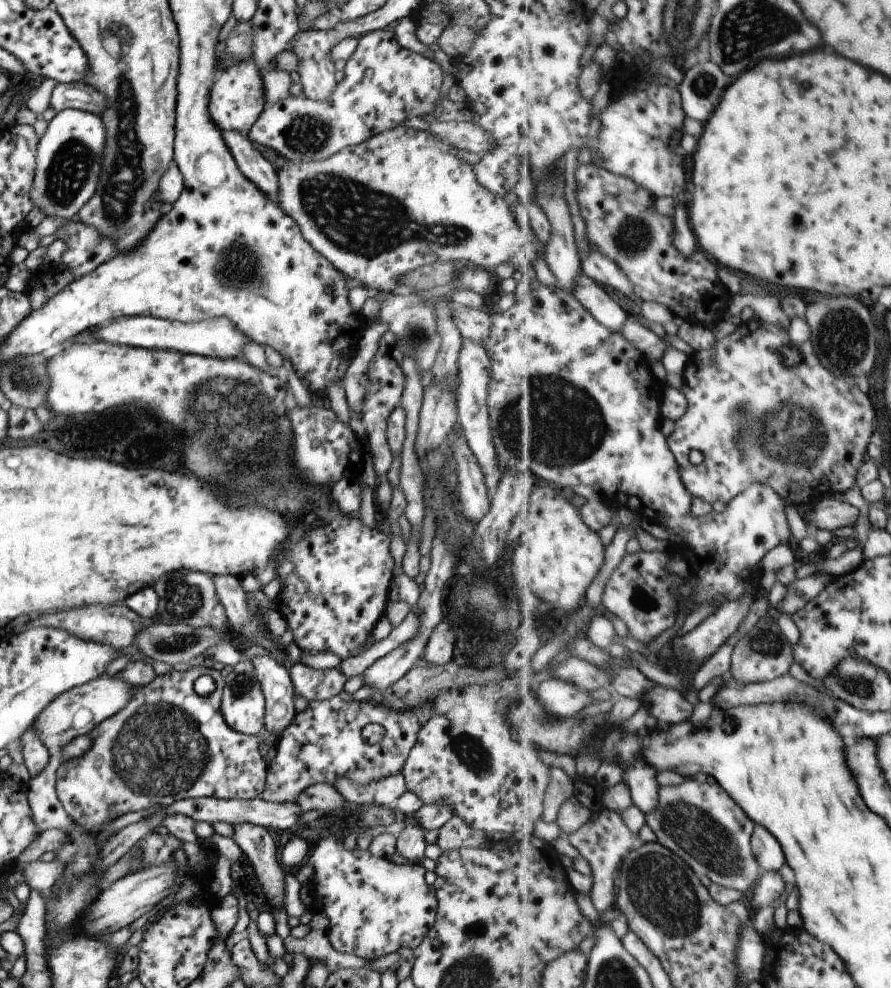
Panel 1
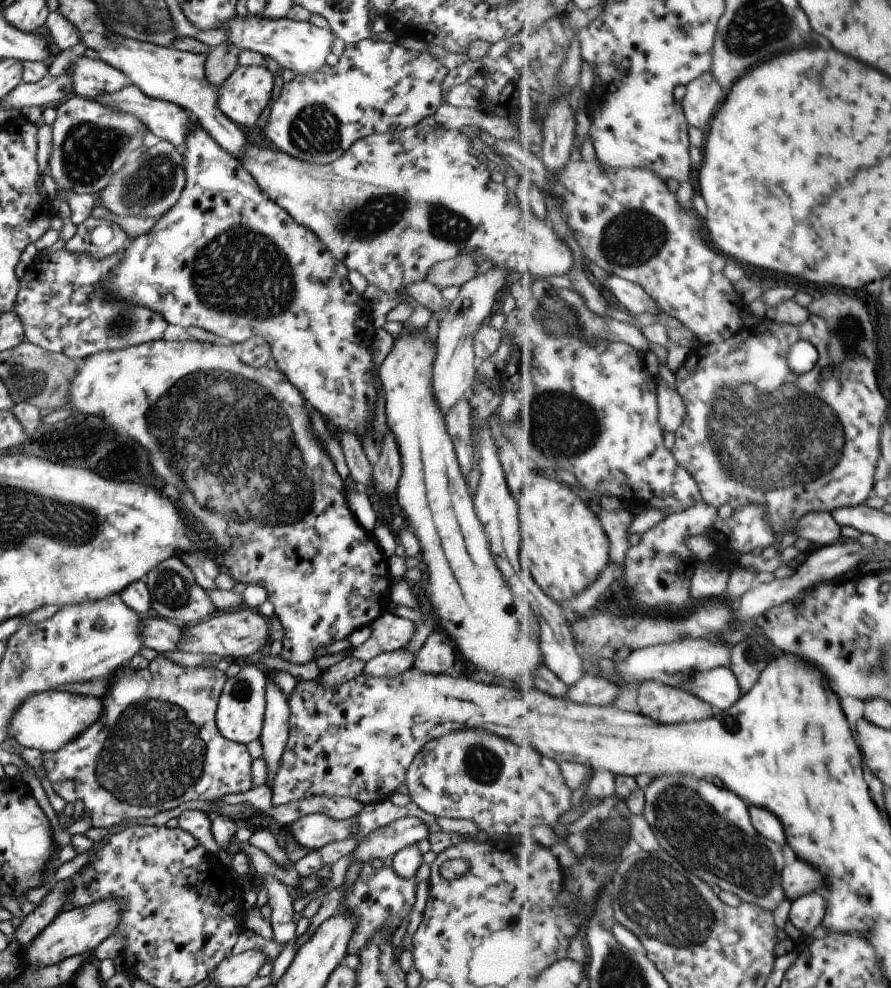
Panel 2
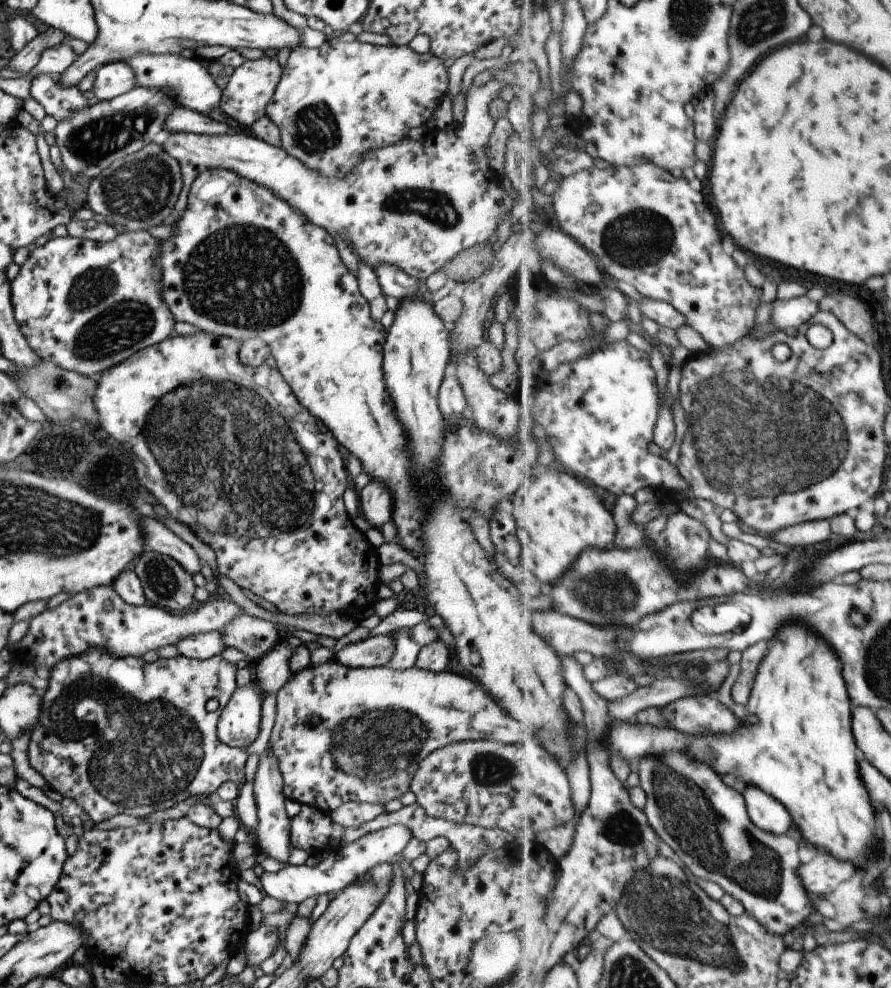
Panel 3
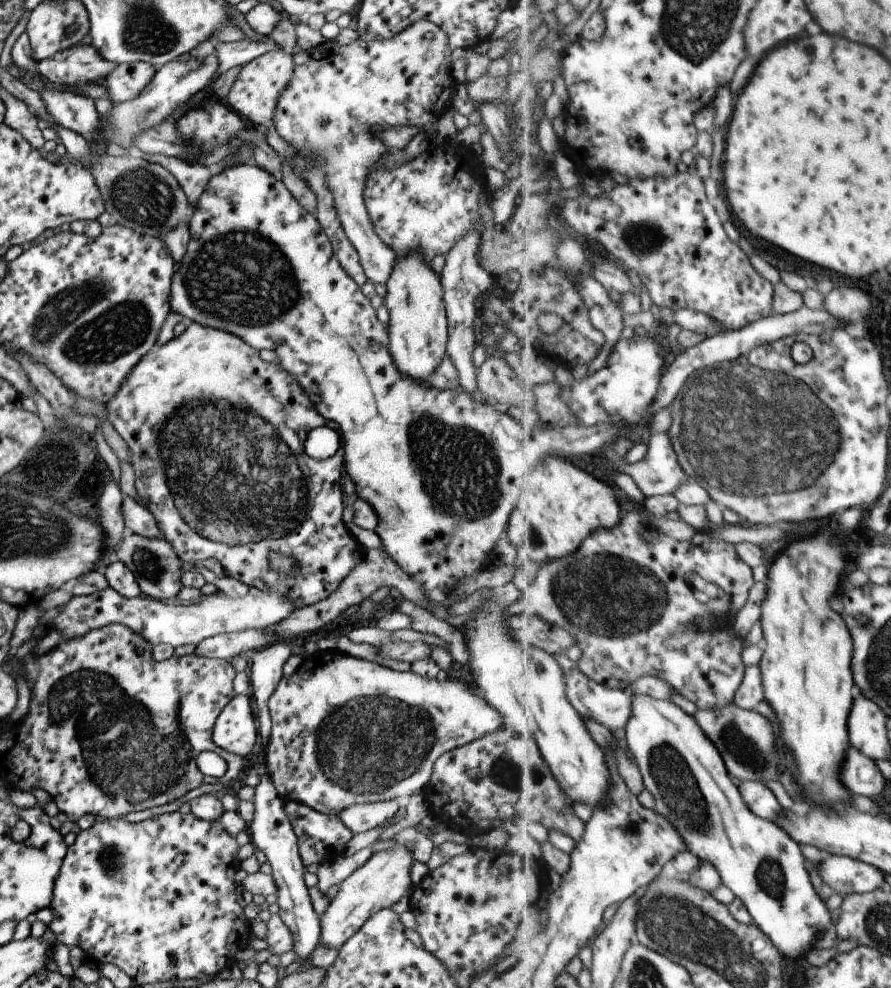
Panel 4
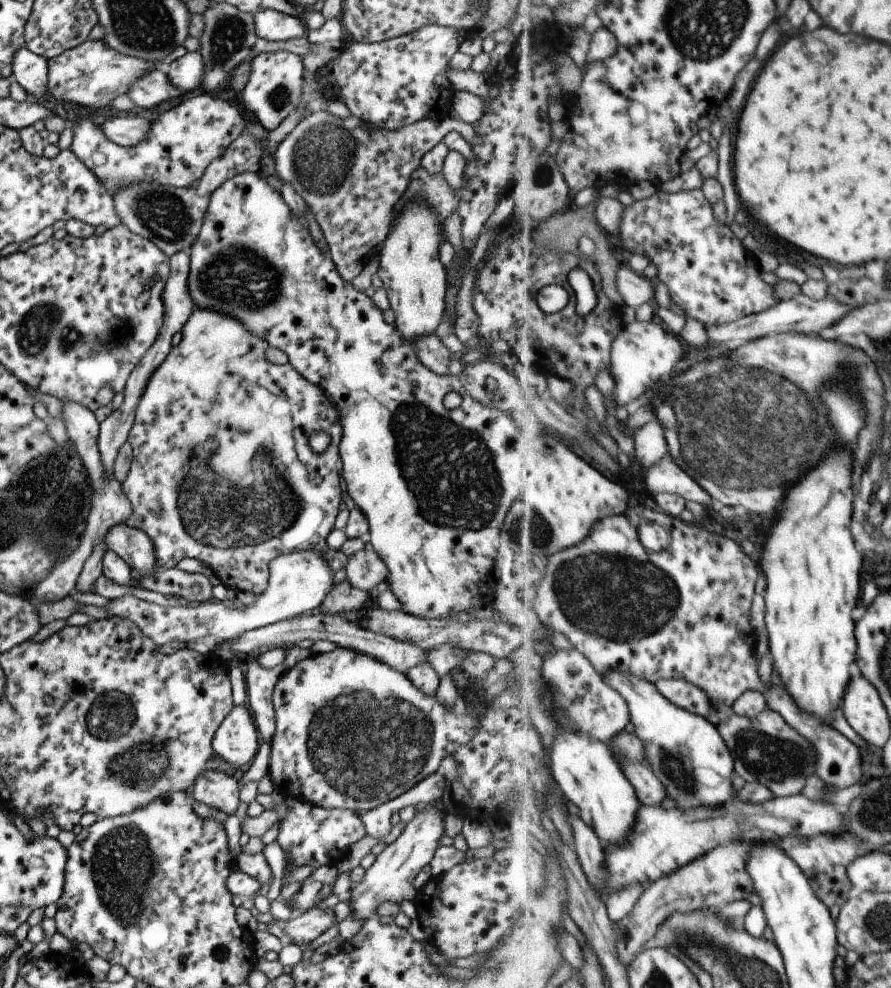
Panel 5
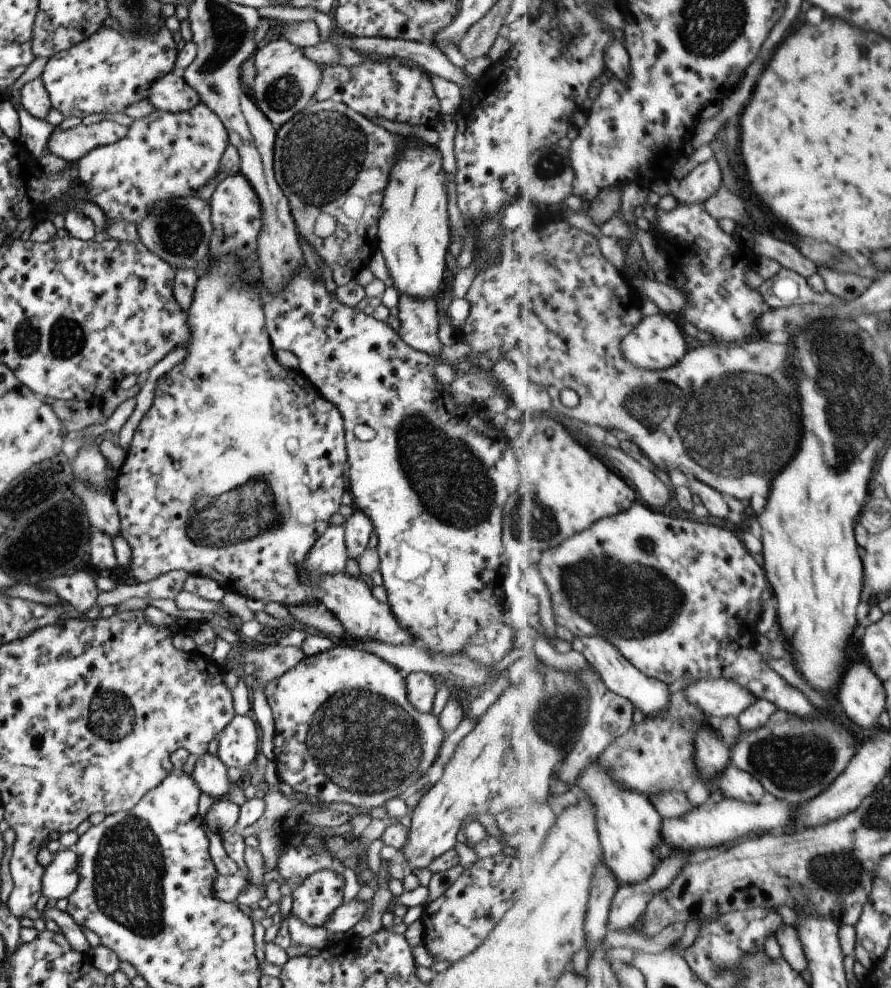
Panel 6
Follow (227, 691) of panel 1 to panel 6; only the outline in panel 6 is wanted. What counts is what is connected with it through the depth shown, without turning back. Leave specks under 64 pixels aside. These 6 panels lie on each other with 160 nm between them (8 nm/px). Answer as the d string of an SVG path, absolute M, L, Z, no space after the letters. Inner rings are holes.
M251 714L233 715L217 738L216 755L227 767L243 769L259 750L259 728Z

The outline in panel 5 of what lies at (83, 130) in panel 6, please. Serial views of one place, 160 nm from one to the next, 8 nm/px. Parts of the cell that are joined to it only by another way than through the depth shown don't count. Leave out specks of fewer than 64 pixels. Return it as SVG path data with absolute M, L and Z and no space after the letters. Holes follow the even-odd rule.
M124 114L123 116L109 117L98 122L103 136L111 143L127 148L142 139L147 132L149 120L142 115Z

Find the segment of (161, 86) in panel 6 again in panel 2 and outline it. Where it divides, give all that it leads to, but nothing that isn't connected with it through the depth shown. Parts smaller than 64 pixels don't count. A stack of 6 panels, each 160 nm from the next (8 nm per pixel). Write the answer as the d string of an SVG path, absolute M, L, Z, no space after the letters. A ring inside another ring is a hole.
M84 54L75 59L66 72L73 85L73 94L88 99L116 93L129 85L128 78L101 60L91 60Z

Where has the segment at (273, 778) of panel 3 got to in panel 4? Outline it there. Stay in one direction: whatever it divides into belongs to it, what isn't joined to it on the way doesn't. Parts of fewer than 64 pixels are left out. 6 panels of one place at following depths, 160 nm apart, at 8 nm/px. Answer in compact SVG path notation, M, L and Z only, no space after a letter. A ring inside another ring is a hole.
M266 773L259 777L259 783L254 790L255 793L251 800L254 815L252 821L247 825L250 844L255 849L261 850L270 864L272 870L270 876L276 888L277 915L292 934L295 961L300 962L300 969L306 969L311 967L308 964L309 953L314 949L320 937L320 916L313 910L309 902L308 892L303 883L304 866L298 853L295 835L282 807L283 800L277 796L275 787Z

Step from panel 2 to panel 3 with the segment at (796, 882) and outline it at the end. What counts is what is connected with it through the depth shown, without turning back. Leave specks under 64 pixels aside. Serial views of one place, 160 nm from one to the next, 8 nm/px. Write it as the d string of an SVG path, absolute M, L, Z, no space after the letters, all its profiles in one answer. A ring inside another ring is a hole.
M819 854L811 864L803 864L797 874L812 897L821 897L837 890L845 880L851 880L857 874L857 866L845 864L833 854Z

